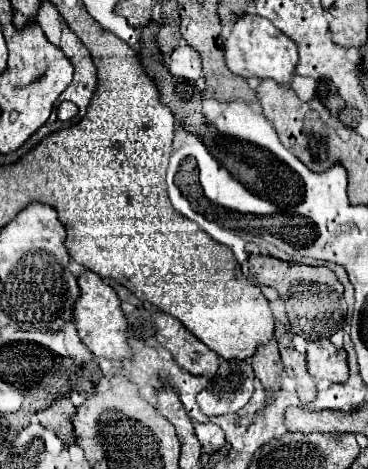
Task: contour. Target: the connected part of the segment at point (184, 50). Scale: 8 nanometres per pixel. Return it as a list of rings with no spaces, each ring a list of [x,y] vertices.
[[[184,44],[178,46],[172,54],[170,54],[170,62],[168,62],[168,70],[172,76],[176,78],[186,78],[186,80],[198,80],[200,78],[200,56],[198,52]]]

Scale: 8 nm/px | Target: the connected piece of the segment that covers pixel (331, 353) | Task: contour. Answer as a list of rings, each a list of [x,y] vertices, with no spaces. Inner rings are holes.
[[[328,338],[308,342],[308,372],[314,378],[324,378],[330,382],[344,382],[348,378],[346,352],[338,350]]]

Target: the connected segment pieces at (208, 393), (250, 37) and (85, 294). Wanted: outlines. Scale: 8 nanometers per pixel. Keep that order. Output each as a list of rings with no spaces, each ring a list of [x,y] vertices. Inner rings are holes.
[[[222,360],[216,376],[198,394],[198,406],[206,416],[238,412],[254,392],[254,372],[246,360]]]
[[[242,14],[234,22],[230,36],[224,42],[224,58],[226,66],[238,76],[258,76],[270,78],[278,84],[288,84],[298,62],[298,50],[296,44],[286,34],[282,34],[270,20],[256,14]]]
[[[86,270],[82,276],[78,276],[78,286],[80,286],[80,296],[74,302],[74,316],[72,322],[76,324],[80,340],[96,354],[102,358],[110,360],[124,360],[130,358],[130,346],[126,342],[126,320],[124,312],[120,308],[120,300],[116,292],[96,274]]]

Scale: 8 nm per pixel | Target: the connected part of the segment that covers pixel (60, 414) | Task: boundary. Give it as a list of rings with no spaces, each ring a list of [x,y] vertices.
[[[56,398],[52,402],[52,406],[48,406],[46,410],[40,410],[38,422],[52,430],[64,444],[74,444],[74,432],[72,432],[72,416],[74,416],[76,408],[72,406],[72,402],[68,398]]]

